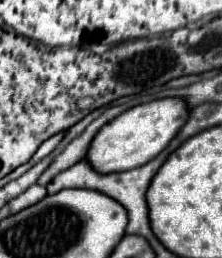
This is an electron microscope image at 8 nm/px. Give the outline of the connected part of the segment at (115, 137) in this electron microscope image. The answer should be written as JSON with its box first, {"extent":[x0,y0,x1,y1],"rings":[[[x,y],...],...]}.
{"extent":[84,99,188,175],"rings":[[[156,99],[150,103],[136,105],[120,113],[118,117],[114,117],[94,135],[84,159],[90,163],[94,171],[104,173],[104,175],[130,171],[134,167],[146,165],[162,149],[166,149],[166,145],[172,141],[178,129],[186,123],[186,117],[188,117],[188,109],[182,99]]]}

